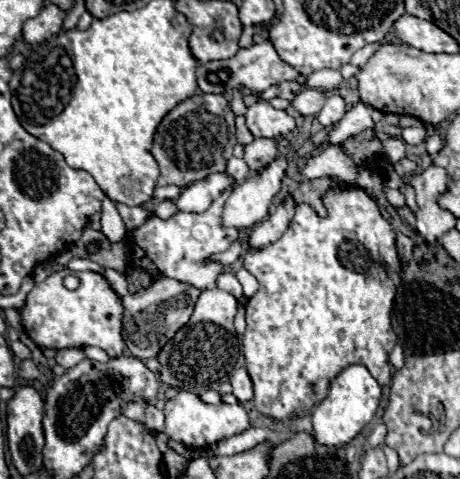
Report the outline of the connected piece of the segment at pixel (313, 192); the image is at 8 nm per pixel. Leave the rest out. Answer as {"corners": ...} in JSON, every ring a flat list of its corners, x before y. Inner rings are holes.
{"corners":[[320,177,320,179,308,179,308,181,302,181,300,185,296,185,288,195,292,195,292,199,296,203,308,203,312,209,316,209,316,213,320,217,326,215,326,209,322,205,322,195,326,193,328,187,336,185,336,181,332,181,330,177]]}

